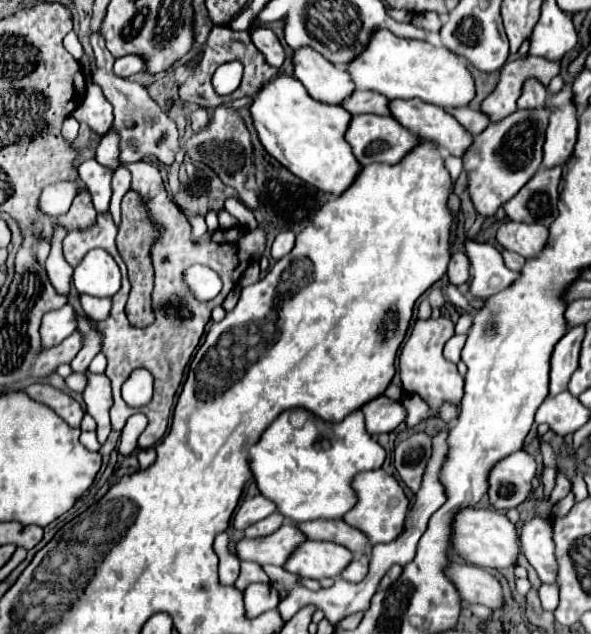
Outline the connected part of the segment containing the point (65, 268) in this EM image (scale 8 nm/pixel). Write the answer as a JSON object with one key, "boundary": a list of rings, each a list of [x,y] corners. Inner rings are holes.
{"boundary":[[[55,228],[55,236],[53,236],[53,244],[51,244],[51,254],[45,262],[45,270],[47,276],[53,284],[53,288],[59,294],[69,296],[71,292],[71,276],[73,276],[73,268],[65,262],[63,252],[61,252],[61,240],[67,236],[65,228]]]}

